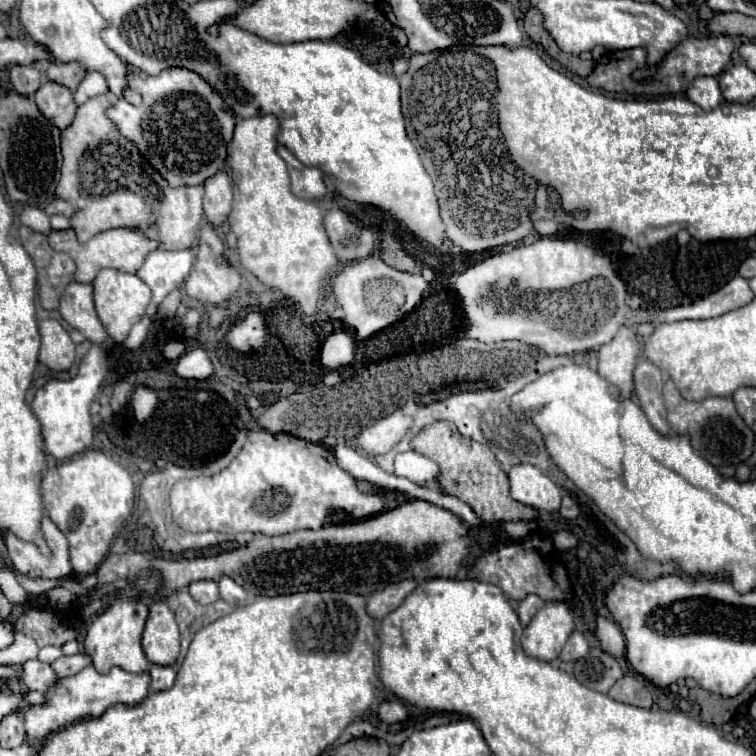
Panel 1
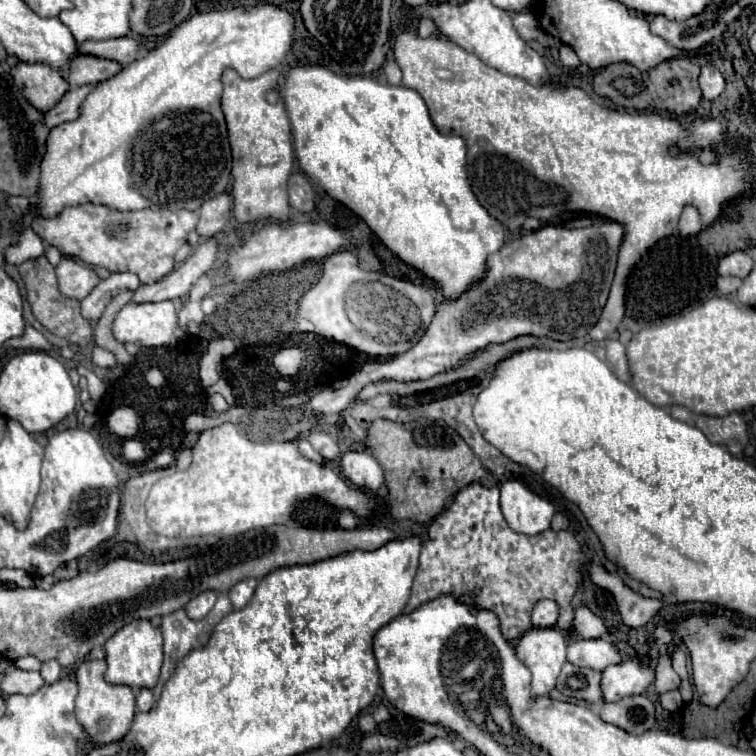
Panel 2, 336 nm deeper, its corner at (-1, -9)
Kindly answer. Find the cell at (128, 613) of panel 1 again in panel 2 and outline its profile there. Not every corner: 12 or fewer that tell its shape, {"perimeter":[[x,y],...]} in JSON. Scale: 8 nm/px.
{"perimeter":[[103,660],[77,668],[75,714],[95,746],[119,742],[135,716],[129,686]]}

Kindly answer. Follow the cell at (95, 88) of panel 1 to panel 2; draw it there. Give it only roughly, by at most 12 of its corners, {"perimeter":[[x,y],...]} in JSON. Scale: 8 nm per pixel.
{"perimeter":[[95,86],[71,88],[51,110],[49,128],[75,120],[79,104]]}

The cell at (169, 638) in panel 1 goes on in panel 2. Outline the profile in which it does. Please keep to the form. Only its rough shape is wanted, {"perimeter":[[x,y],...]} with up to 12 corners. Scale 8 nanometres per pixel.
{"perimeter":[[133,620],[105,642],[105,680],[153,688],[163,638]]}

